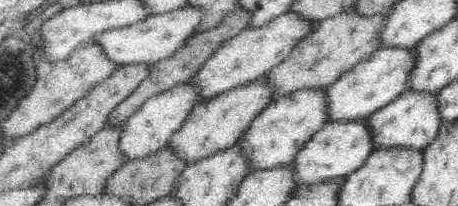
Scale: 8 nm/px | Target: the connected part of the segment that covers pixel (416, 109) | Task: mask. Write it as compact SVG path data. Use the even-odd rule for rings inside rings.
M407 90L384 107L371 113L364 122L372 151L400 148L424 149L435 141L442 123L435 108L435 95Z

